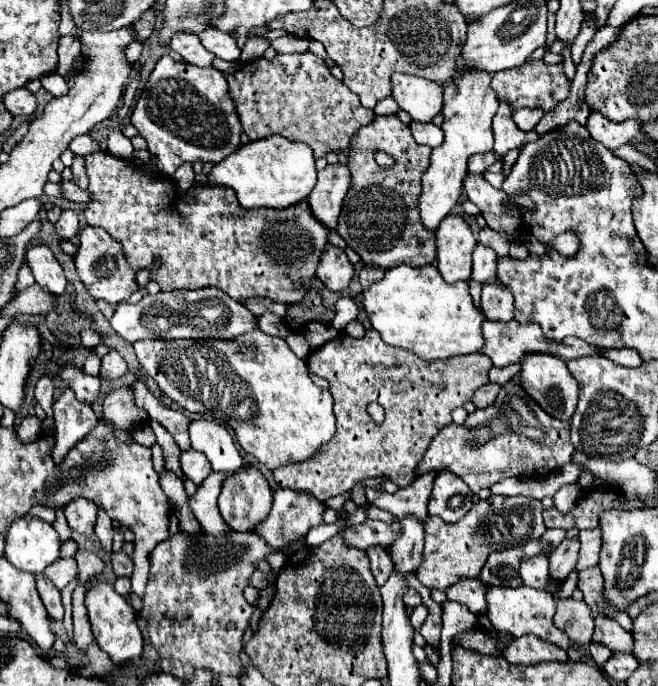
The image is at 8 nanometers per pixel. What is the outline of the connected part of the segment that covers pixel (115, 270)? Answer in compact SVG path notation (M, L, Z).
M86 226L80 232L80 248L74 254L74 264L76 264L76 272L78 272L84 288L88 290L88 294L94 300L104 298L110 304L118 304L118 302L128 300L128 296L138 290L138 284L134 280L136 272L126 264L120 244L116 240L112 240L102 228Z

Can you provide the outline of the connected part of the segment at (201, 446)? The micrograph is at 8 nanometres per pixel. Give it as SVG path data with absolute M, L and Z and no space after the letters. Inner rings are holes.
M192 420L190 442L194 450L202 452L210 460L212 470L236 472L244 466L244 458L238 454L230 432L222 424L210 420Z

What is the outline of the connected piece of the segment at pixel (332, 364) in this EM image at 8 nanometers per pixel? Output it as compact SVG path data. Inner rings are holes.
M374 328L366 330L362 338L340 332L334 340L312 350L306 362L312 374L330 382L338 430L318 454L312 454L306 462L280 466L274 470L274 478L280 488L310 492L318 500L348 492L368 476L386 476L400 488L412 484L414 468L432 438L452 422L454 408L470 402L474 390L490 382L488 372L492 368L490 358L482 352L426 362L384 344ZM370 402L378 402L386 412L380 426L368 418L366 408Z

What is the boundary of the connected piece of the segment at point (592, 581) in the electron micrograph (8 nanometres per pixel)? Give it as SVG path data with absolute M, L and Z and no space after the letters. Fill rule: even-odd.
M598 566L580 570L578 588L584 592L584 602L594 610L594 614L602 614L602 606L606 604L606 596L602 594L602 572Z

